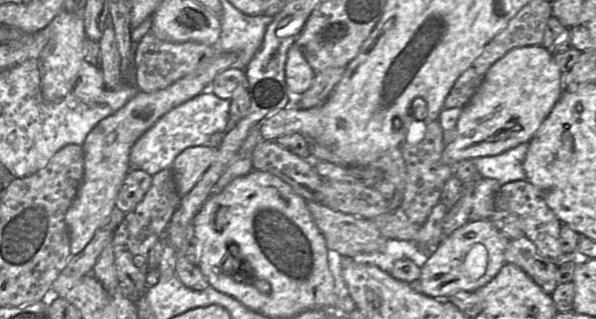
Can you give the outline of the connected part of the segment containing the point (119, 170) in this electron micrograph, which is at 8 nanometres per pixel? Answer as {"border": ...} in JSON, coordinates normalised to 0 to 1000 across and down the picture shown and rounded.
{"border":[[[367,160],[359,182],[339,197],[327,223],[285,270],[255,292],[233,285],[205,339],[169,376],[148,417],[136,458],[141,480],[139,558],[109,674],[121,803],[136,790],[161,724],[183,696],[195,652],[198,602],[218,536],[216,480],[227,442],[287,342],[349,282],[369,226],[396,213],[391,210],[396,188],[396,169]]]}

